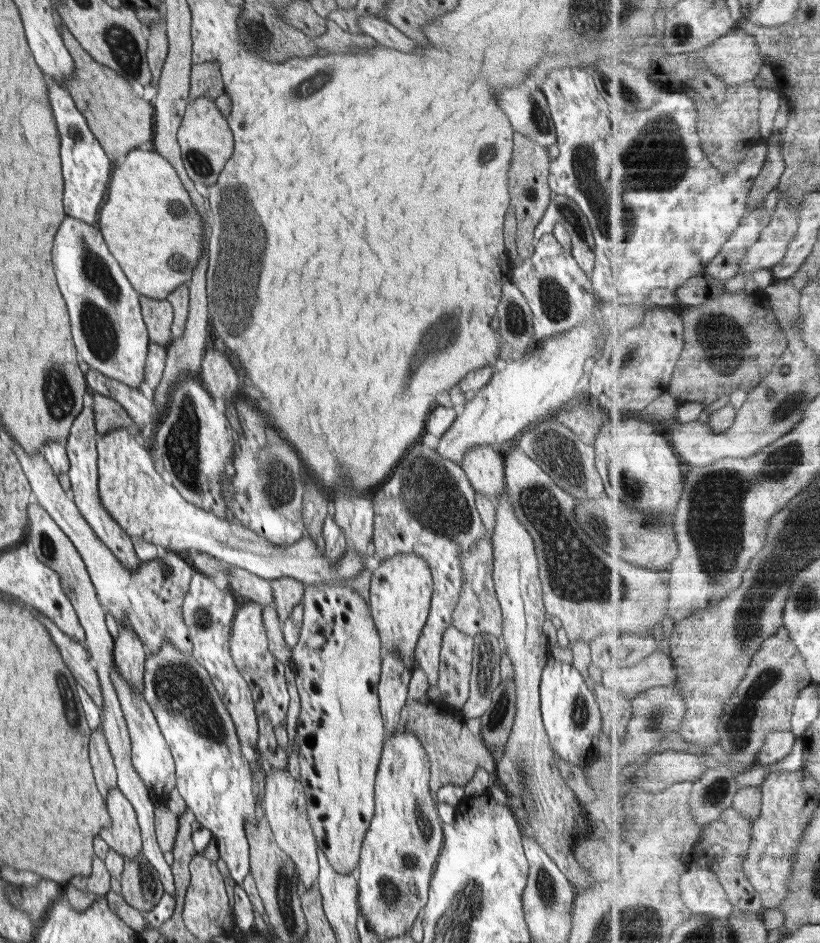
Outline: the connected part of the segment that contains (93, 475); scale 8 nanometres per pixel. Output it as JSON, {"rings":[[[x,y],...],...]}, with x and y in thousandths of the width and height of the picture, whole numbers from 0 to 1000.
{"rings":[[[106,410],[105,419],[101,423],[102,433],[90,444],[85,454],[85,460],[80,464],[79,476],[85,490],[85,497],[82,501],[87,511],[85,524],[95,541],[112,559],[117,568],[137,583],[137,587],[146,594],[146,598],[151,602],[156,602],[159,607],[166,607],[172,594],[163,583],[162,574],[151,564],[150,560],[146,560],[146,556],[141,556],[141,551],[127,541],[127,537],[122,532],[122,526],[120,526],[118,469],[122,460],[117,457],[117,449],[115,448],[113,418],[113,415]]]}

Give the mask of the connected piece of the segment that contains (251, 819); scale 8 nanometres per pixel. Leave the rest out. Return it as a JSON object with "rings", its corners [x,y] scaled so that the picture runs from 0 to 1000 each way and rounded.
{"rings":[[[200,681],[190,694],[179,694],[176,706],[174,738],[183,748],[193,770],[209,795],[213,808],[215,836],[227,854],[239,865],[239,871],[263,889],[268,909],[280,924],[284,935],[293,937],[306,926],[304,920],[304,894],[300,888],[301,873],[312,875],[312,835],[307,814],[293,794],[288,770],[261,730],[254,712],[239,702],[234,694],[220,691],[207,681]]]}

